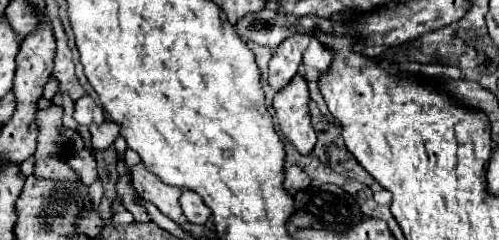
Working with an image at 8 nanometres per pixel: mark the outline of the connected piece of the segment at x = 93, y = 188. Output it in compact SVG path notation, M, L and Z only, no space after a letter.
M98 179L88 187L88 195L90 198L90 208L96 210L103 198L103 187L100 183L101 180Z

